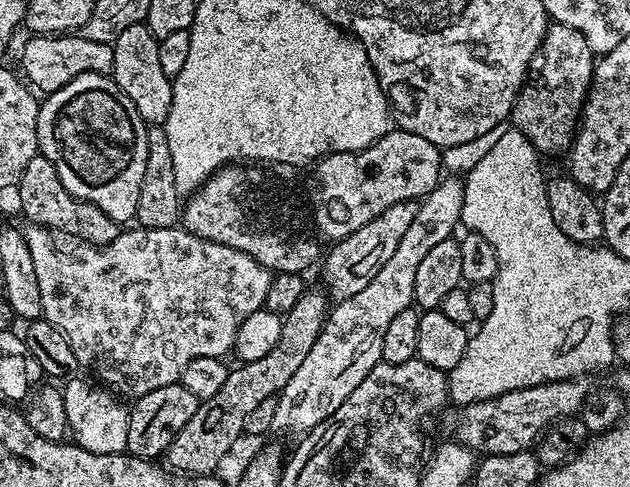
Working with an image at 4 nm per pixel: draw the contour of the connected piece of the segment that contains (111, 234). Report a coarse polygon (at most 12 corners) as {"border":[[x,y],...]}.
{"border":[[38,154],[22,170],[20,208],[29,225],[97,246],[121,225],[62,186]]}

